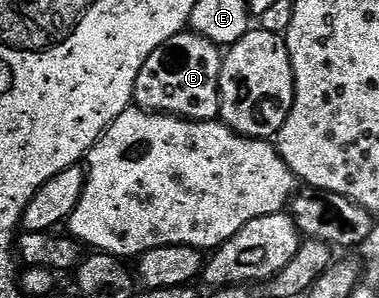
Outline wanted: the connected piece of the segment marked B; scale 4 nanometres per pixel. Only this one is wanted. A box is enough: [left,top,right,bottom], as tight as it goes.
[134,33,224,123]

